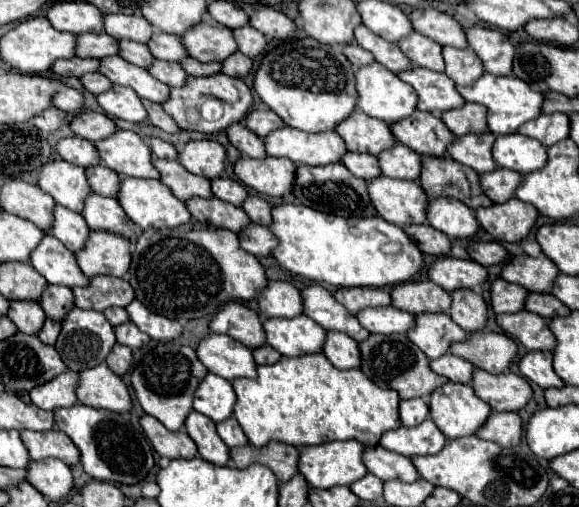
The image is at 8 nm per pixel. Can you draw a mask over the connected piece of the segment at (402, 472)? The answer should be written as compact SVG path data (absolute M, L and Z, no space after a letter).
M380 445L366 447L364 455L362 455L362 461L364 461L368 473L380 477L382 481L400 479L400 481L412 483L412 481L418 479L418 471L414 469L410 457L386 451Z

